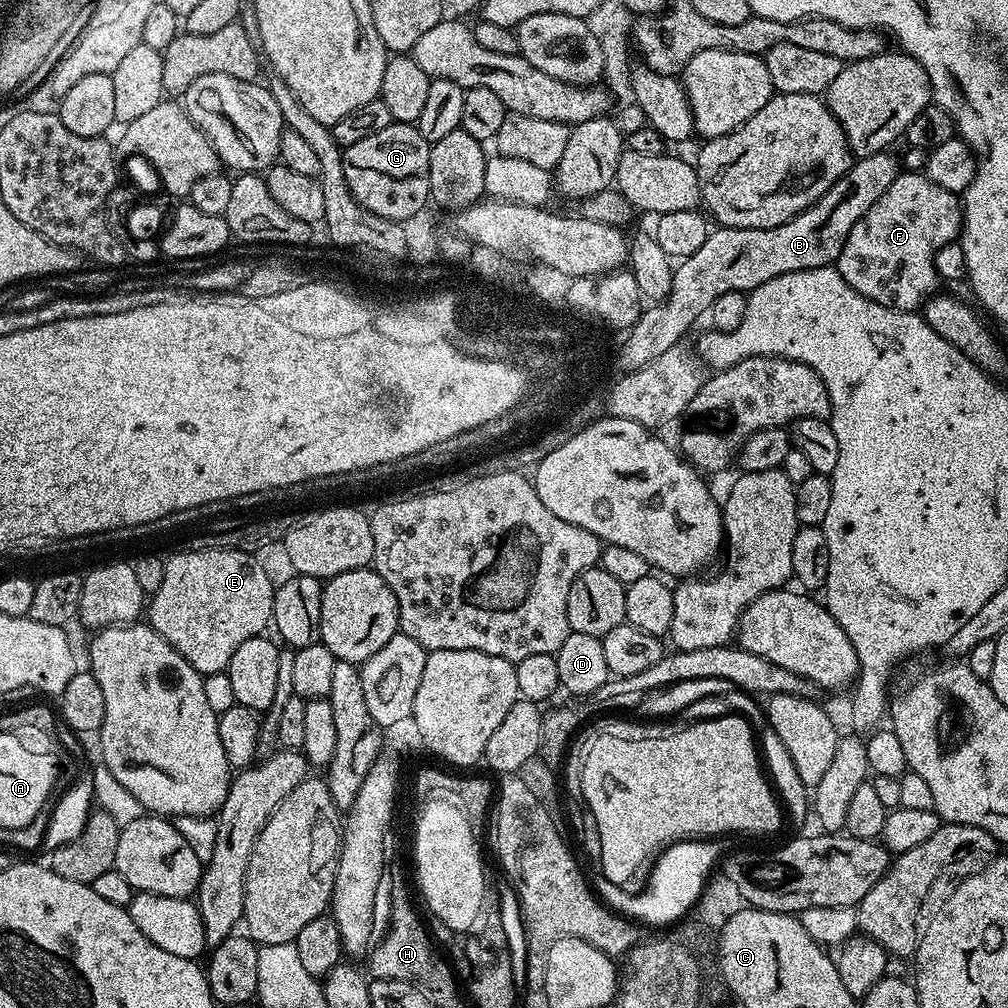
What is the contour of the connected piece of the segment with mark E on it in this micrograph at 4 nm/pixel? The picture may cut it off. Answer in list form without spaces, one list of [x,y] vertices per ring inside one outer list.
[[[188,548],[165,559],[162,586],[147,601],[146,620],[205,677],[225,671],[234,650],[272,624],[275,593],[253,553],[234,548]]]

